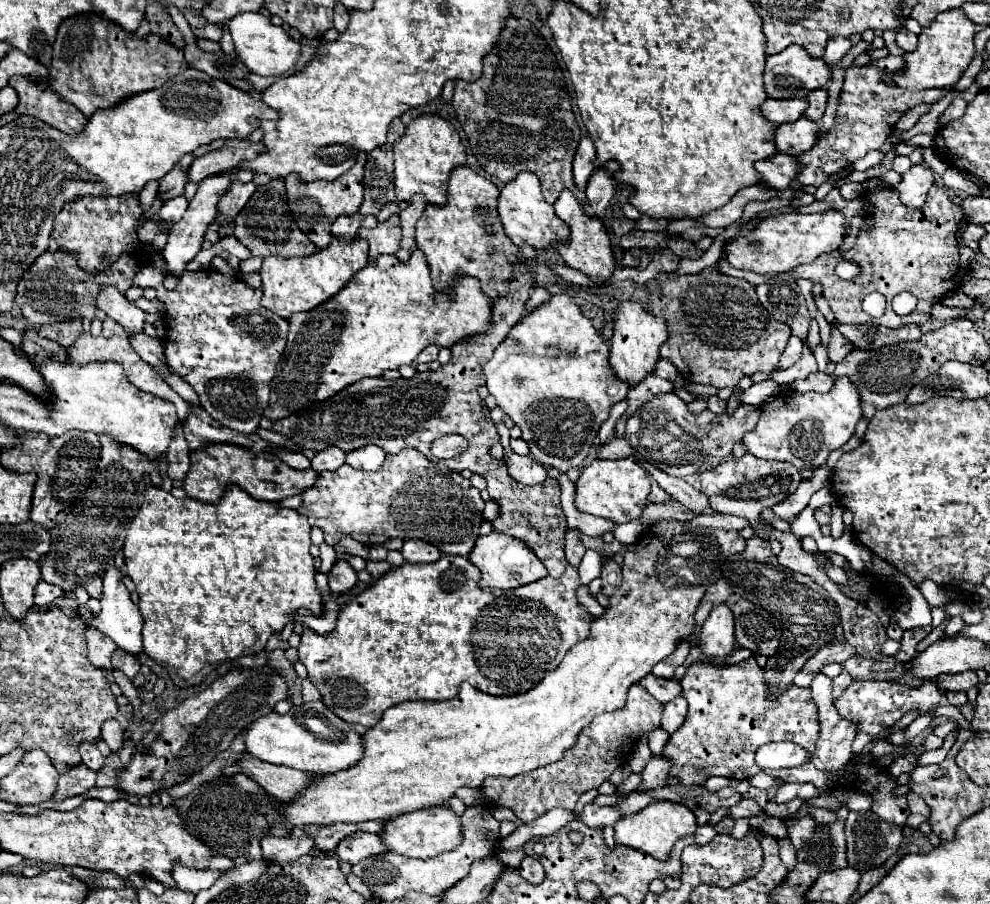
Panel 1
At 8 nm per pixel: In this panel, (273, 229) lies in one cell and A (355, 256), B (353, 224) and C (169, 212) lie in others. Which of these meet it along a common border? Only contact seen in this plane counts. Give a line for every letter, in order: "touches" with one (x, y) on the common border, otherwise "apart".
A: touches (289, 257)
B: apart
C: apart

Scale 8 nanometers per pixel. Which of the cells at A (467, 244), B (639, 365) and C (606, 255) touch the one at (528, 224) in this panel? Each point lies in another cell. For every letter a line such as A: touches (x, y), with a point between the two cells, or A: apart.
A: touches (501, 222)
B: apart
C: touches (564, 224)

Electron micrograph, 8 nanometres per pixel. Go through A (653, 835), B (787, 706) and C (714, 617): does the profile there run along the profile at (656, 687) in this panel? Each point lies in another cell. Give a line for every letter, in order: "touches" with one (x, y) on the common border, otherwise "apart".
A: apart
B: touches (681, 687)
C: apart

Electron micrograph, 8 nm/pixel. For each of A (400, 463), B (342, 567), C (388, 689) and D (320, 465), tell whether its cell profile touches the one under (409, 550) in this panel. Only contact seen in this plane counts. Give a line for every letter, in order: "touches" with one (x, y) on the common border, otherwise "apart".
A: touches (427, 543)
B: apart
C: touches (423, 562)
D: apart

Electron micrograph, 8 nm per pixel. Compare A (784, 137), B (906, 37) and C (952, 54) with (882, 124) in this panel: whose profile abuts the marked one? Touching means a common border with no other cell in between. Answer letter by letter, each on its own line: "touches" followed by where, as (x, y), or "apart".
A: touches (811, 148)
B: apart
C: touches (920, 90)

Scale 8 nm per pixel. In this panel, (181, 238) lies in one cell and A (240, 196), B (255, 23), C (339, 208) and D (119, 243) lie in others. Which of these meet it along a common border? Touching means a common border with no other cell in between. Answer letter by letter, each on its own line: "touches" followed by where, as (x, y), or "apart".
A: touches (222, 195)
B: apart
C: apart
D: apart

